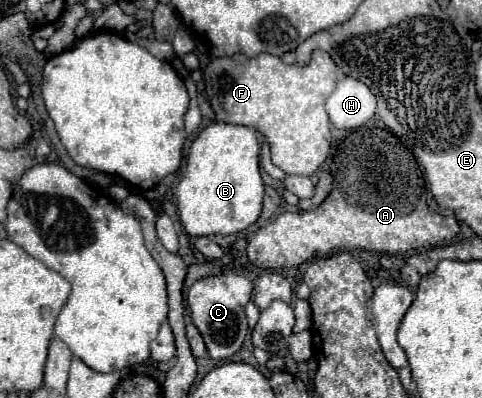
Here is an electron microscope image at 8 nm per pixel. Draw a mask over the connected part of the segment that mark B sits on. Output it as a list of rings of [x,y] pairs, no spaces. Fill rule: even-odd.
[[[215,122],[203,128],[187,154],[187,170],[175,190],[179,218],[189,236],[235,234],[261,214],[263,180],[259,174],[259,140],[249,126]]]

